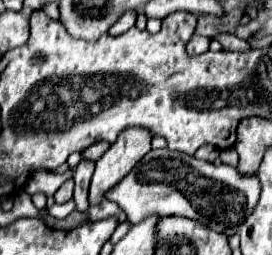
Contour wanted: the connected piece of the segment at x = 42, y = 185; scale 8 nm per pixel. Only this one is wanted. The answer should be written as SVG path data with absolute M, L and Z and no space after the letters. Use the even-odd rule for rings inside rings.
M37 170L35 174L31 174L29 182L25 184L25 192L27 194L35 194L35 192L43 192L45 196L53 196L63 182L73 178L73 170L67 170L65 174L53 174L47 170Z

